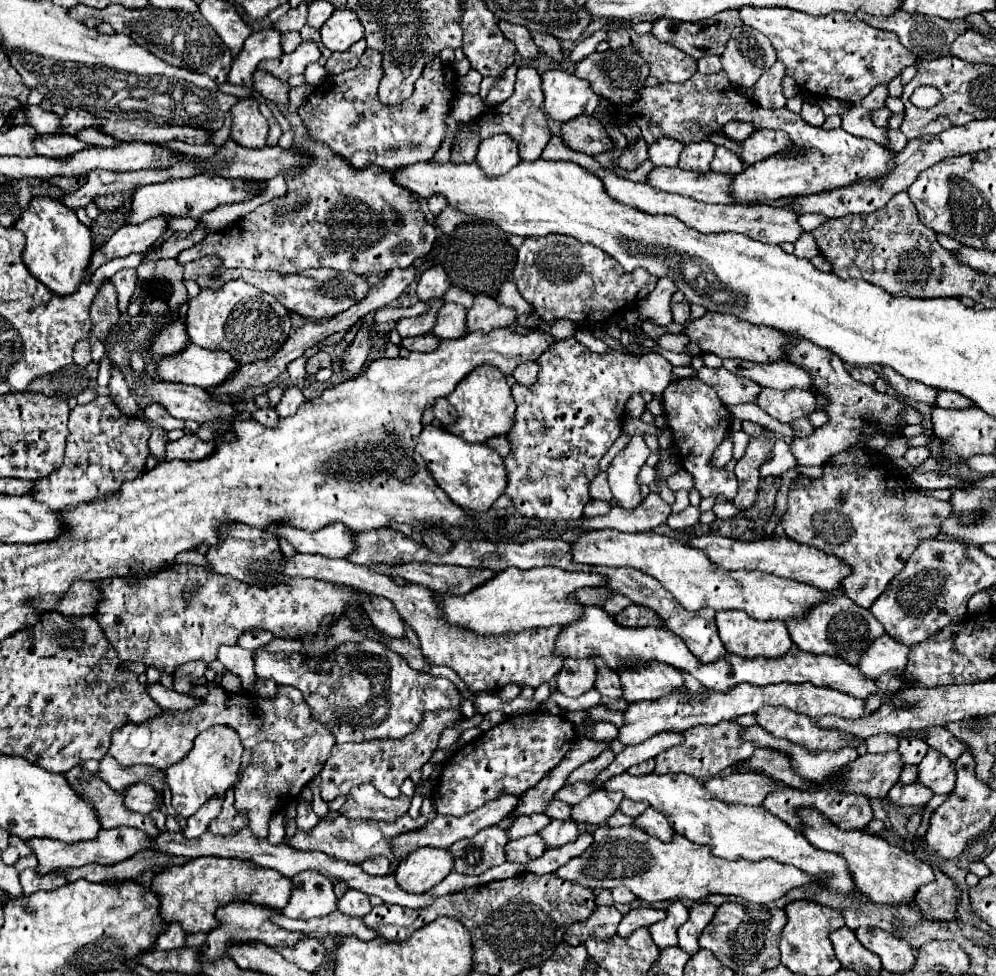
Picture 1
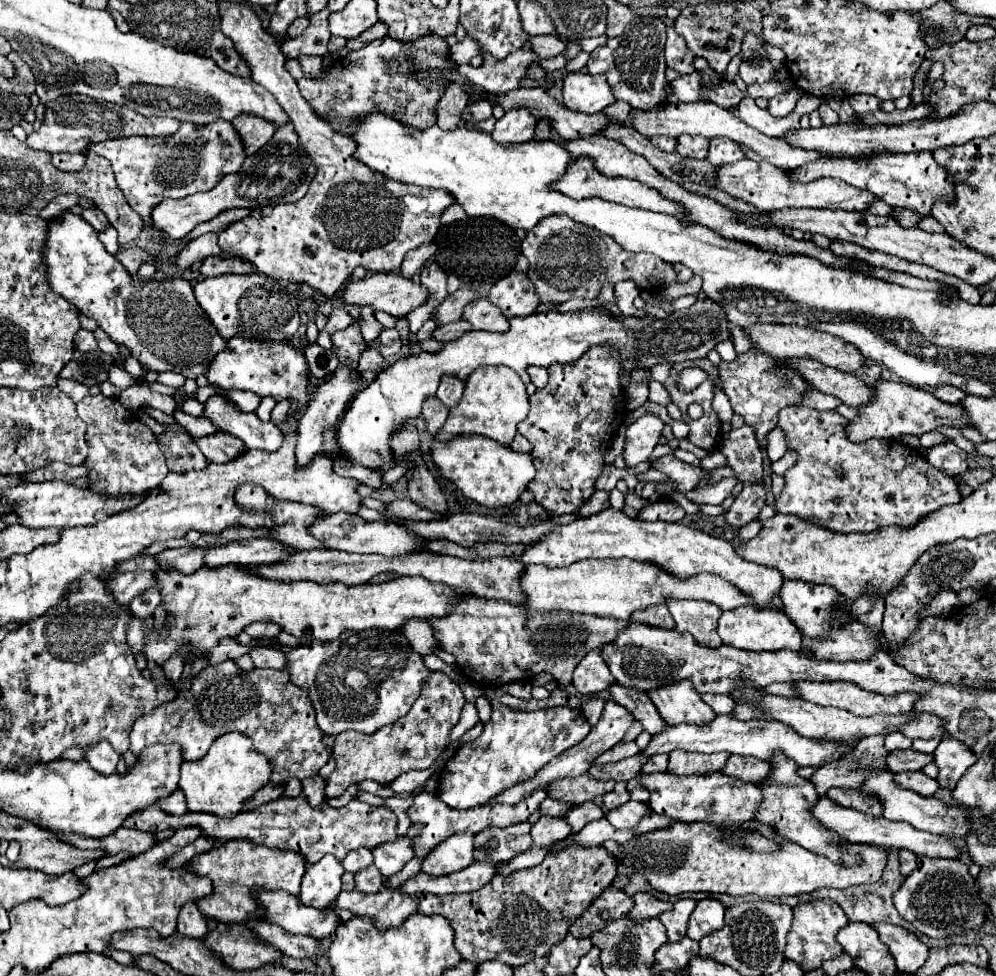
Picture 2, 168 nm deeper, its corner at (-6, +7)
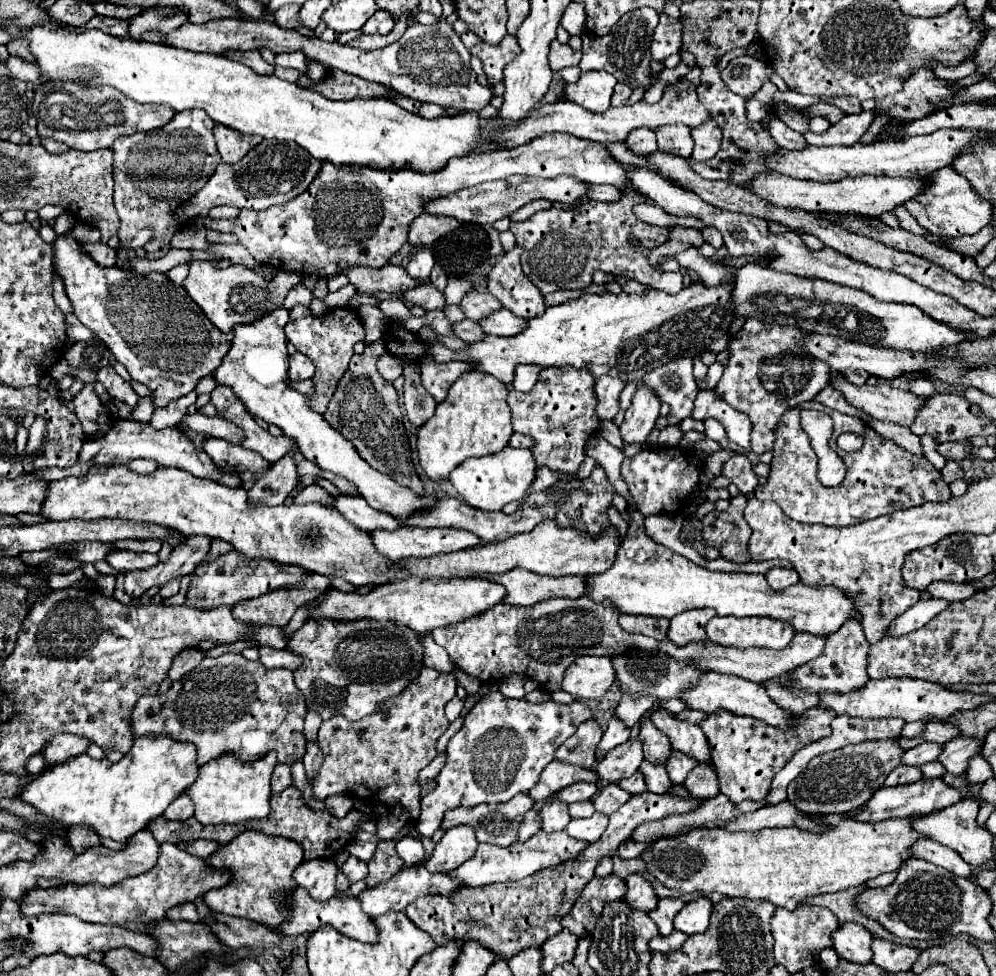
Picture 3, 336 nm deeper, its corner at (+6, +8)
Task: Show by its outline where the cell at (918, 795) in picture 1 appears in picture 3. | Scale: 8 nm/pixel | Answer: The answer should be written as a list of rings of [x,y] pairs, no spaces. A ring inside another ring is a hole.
[[[898,766],[898,768],[894,768],[894,770],[892,770],[890,774],[888,774],[888,778],[886,778],[884,786],[912,784],[912,782],[918,782],[918,780],[922,780],[922,772],[920,772],[920,768],[908,768],[908,766]]]

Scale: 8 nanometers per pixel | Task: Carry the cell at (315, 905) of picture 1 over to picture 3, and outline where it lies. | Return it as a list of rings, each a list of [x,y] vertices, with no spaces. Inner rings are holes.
[[[308,860],[294,870],[294,880],[298,886],[306,888],[314,900],[326,902],[336,894],[336,872],[334,860]]]

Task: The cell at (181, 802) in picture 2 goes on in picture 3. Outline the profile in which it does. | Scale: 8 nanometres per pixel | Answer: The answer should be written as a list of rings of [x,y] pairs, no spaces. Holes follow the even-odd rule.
[[[186,794],[178,796],[166,810],[164,810],[164,818],[168,820],[186,820],[192,818],[192,800],[188,800]]]

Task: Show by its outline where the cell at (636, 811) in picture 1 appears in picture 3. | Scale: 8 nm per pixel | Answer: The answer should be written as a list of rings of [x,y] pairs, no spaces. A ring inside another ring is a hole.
[[[634,772],[630,778],[624,778],[618,784],[620,784],[620,788],[624,788],[630,794],[640,794],[646,790],[646,784],[644,784],[644,778],[640,776],[640,772]]]

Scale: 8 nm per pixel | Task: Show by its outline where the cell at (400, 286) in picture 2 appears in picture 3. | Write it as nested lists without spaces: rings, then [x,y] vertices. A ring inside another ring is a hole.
[[[430,282],[428,284],[418,284],[414,288],[408,288],[404,292],[398,292],[398,298],[404,302],[406,308],[420,306],[424,310],[442,310],[446,300],[444,294],[438,292]]]

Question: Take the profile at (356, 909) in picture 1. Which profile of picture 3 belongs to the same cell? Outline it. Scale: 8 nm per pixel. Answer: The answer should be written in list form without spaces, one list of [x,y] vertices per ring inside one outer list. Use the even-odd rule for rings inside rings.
[[[350,856],[350,858],[344,862],[342,872],[346,874],[346,878],[348,878],[350,882],[358,882],[358,880],[366,880],[366,876],[368,876],[368,866],[366,866],[366,862],[358,860],[356,856]]]

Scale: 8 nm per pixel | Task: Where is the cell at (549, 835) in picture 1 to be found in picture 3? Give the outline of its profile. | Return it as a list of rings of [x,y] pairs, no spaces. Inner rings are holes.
[[[576,802],[576,804],[570,804],[568,806],[568,814],[570,818],[588,818],[594,814],[594,806],[592,802]]]

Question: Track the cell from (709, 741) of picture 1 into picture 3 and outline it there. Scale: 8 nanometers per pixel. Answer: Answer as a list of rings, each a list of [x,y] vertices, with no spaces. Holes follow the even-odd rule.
[[[672,750],[672,756],[668,756],[668,762],[666,762],[666,772],[668,772],[672,784],[682,784],[684,778],[688,776],[688,772],[694,770],[696,766],[698,766],[696,758],[682,754],[680,750]]]

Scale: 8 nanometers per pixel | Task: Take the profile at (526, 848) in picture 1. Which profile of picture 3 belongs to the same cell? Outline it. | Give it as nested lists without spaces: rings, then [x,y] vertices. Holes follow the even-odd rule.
[[[554,800],[544,802],[544,804],[540,806],[538,814],[540,814],[540,830],[546,832],[546,834],[560,832],[560,830],[564,830],[566,824],[570,822],[568,806],[566,806],[566,804],[560,804],[560,802],[554,802]]]

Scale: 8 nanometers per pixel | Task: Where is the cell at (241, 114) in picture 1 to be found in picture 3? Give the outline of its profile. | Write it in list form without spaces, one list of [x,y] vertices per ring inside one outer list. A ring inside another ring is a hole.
[[[216,124],[214,138],[218,144],[218,152],[222,156],[222,162],[236,164],[240,162],[250,148],[260,144],[260,136],[244,136],[242,132],[236,132],[234,128],[224,128],[222,124]]]

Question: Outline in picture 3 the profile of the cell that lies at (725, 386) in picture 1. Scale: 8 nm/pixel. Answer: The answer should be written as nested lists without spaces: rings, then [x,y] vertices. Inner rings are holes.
[[[746,320],[744,326],[730,340],[730,346],[728,346],[730,358],[724,364],[724,374],[722,374],[720,382],[716,384],[714,392],[726,404],[732,404],[736,410],[744,412],[750,418],[750,422],[752,422],[750,450],[754,454],[762,454],[762,452],[772,450],[772,444],[774,444],[772,428],[776,426],[776,420],[780,418],[780,414],[784,414],[788,408],[794,408],[800,402],[814,400],[816,392],[820,392],[822,388],[828,386],[830,368],[826,364],[820,364],[820,360],[812,360],[812,356],[808,356],[806,352],[800,352],[800,348],[796,348],[794,342],[800,336],[804,336],[804,332],[794,326],[778,326],[778,324],[760,322],[760,320]]]

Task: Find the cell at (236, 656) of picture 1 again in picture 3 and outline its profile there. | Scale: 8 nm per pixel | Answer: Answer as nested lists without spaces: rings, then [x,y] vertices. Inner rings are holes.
[[[260,646],[260,662],[274,670],[274,668],[286,668],[286,670],[296,670],[300,666],[300,656],[292,654],[292,652],[286,652],[286,650],[274,650],[274,648],[268,648],[268,646]]]

